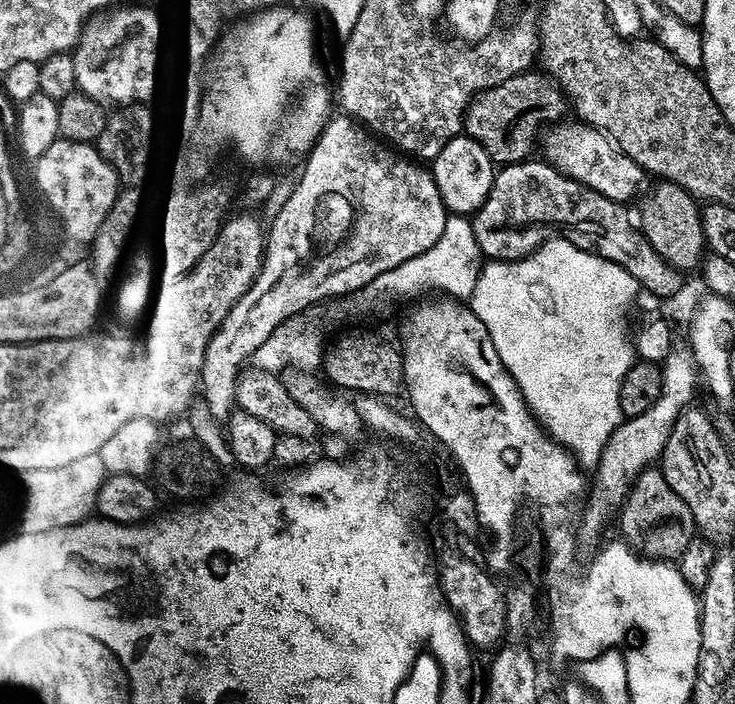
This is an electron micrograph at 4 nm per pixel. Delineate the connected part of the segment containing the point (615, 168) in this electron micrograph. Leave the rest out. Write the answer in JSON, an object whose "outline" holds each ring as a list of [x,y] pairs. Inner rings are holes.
{"outline":[[[565,124],[555,127],[547,138],[544,147],[547,163],[560,172],[574,177],[576,181],[590,185],[592,189],[598,190],[612,201],[627,203],[635,199],[632,188],[642,190],[640,180],[636,180],[636,172],[646,172],[645,169],[615,147],[603,131],[586,124],[579,124],[580,126]],[[632,168],[636,168],[636,172],[632,172]]]}

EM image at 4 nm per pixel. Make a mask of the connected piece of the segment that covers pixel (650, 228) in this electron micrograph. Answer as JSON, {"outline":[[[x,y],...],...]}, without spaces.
{"outline":[[[667,182],[661,183],[653,204],[643,205],[640,222],[644,226],[644,237],[654,246],[654,250],[668,264],[687,270],[701,263],[706,256],[704,221],[701,205],[695,196],[684,188]]]}

